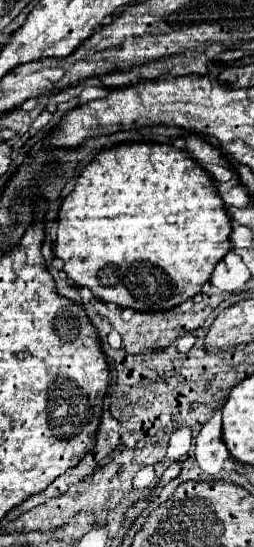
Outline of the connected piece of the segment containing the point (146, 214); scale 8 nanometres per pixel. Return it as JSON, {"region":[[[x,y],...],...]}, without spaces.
{"region":[[[130,141],[104,150],[94,156],[90,164],[82,168],[82,172],[76,178],[74,190],[62,200],[62,206],[58,210],[58,236],[56,236],[56,248],[54,254],[64,262],[62,270],[68,274],[68,278],[78,284],[80,288],[90,288],[90,292],[100,298],[102,302],[112,302],[122,308],[134,308],[140,312],[154,312],[154,310],[172,310],[184,300],[196,296],[204,282],[210,280],[210,274],[214,266],[220,262],[220,258],[232,248],[230,246],[230,234],[232,234],[232,222],[222,206],[222,200],[216,194],[216,188],[212,184],[212,178],[202,170],[202,166],[192,160],[184,150],[178,150],[166,143]]]}

